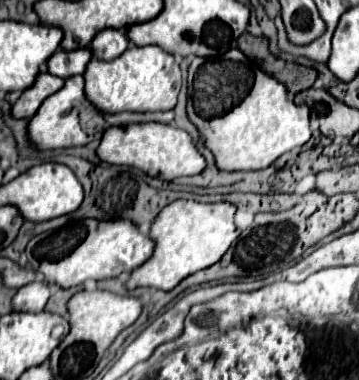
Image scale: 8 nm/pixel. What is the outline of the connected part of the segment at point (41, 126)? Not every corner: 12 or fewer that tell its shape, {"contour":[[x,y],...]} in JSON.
{"contour":[[82,75],[28,121],[40,149],[88,145],[108,127],[172,123],[174,111],[104,115],[84,97]]}

